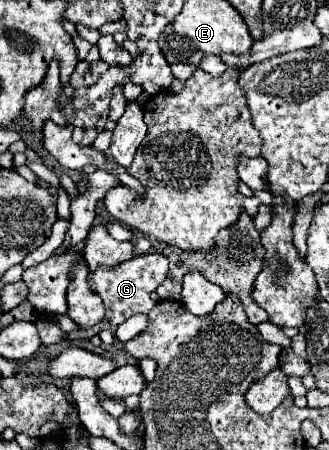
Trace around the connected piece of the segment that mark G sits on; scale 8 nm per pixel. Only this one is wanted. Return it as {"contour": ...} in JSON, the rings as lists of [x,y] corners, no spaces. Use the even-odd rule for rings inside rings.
{"contour":[[[145,253],[117,267],[99,267],[97,271],[91,271],[91,287],[101,295],[105,303],[105,319],[117,327],[135,313],[149,313],[157,305],[151,299],[151,293],[165,281],[169,271],[167,265],[169,261],[161,253]]]}

